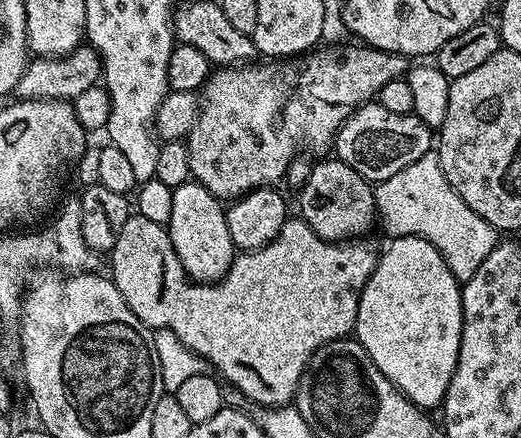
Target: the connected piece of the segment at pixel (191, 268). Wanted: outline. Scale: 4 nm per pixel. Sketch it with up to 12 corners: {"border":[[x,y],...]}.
{"border":[[201,183],[174,187],[166,228],[183,272],[227,275],[237,253],[227,211]]}

